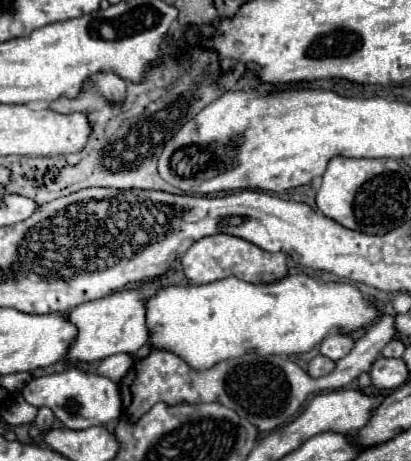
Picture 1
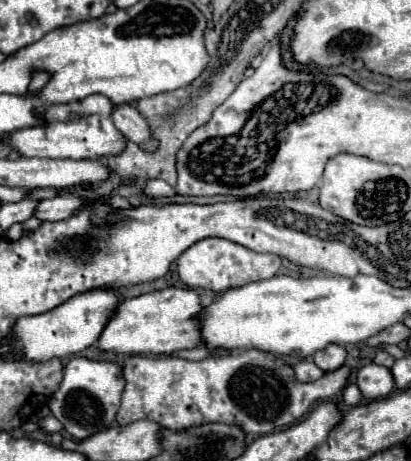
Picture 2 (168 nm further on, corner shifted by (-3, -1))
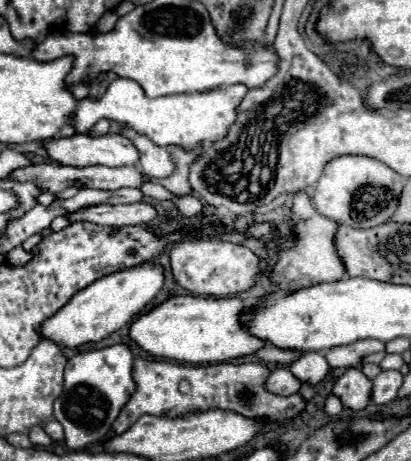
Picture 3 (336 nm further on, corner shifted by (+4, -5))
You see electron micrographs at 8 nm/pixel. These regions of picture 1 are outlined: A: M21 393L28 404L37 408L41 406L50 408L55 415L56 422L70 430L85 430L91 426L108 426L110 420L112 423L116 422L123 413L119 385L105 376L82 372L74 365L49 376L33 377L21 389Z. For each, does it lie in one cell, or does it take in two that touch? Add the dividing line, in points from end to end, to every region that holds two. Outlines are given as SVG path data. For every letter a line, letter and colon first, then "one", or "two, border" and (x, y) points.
A: one

